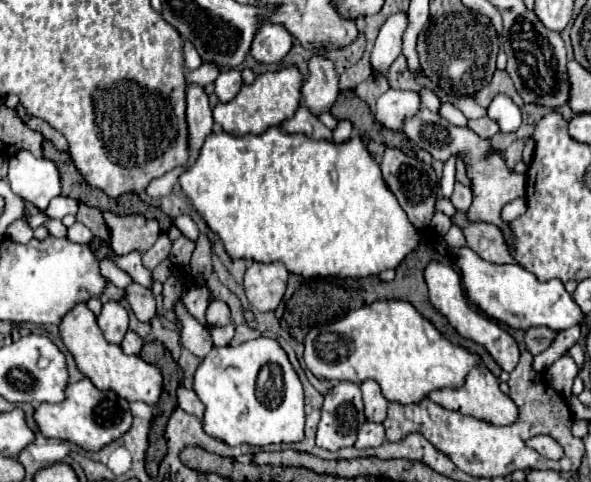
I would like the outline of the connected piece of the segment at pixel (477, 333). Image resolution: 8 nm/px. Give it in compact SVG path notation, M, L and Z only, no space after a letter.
M432 261L426 269L424 269L424 279L426 279L426 285L428 285L428 295L430 295L430 301L432 305L450 321L450 325L458 331L460 337L464 339L470 339L474 343L480 343L482 347L488 349L488 353L494 357L494 361L504 369L504 371L512 371L516 365L518 365L518 359L520 359L520 349L518 349L518 343L514 341L514 337L504 331L494 319L486 319L478 309L474 309L468 299L464 297L464 289L462 289L462 283L460 283L460 273L452 267L452 265L446 265L446 263L440 263L440 261Z

